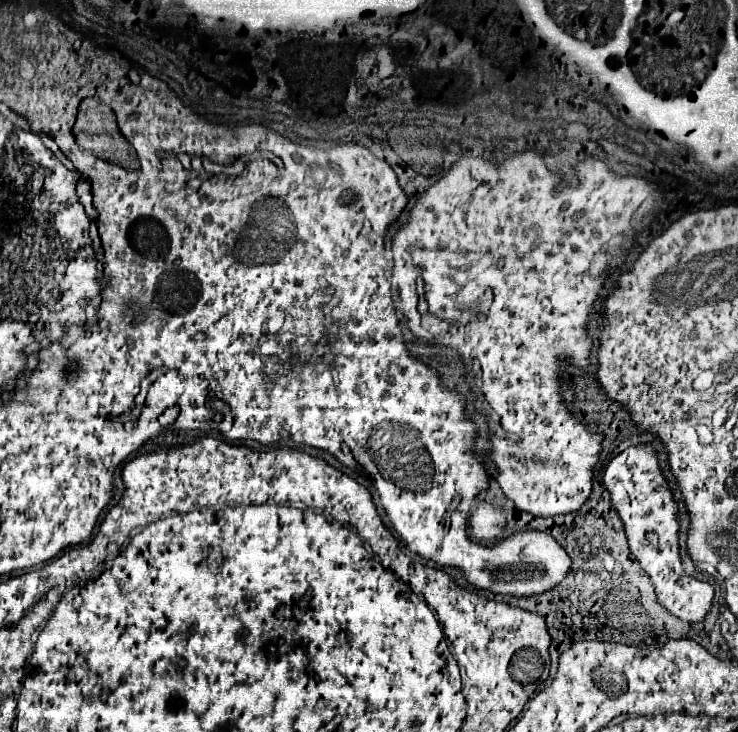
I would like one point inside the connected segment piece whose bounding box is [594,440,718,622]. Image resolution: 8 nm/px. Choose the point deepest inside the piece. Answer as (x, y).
(640, 495)

